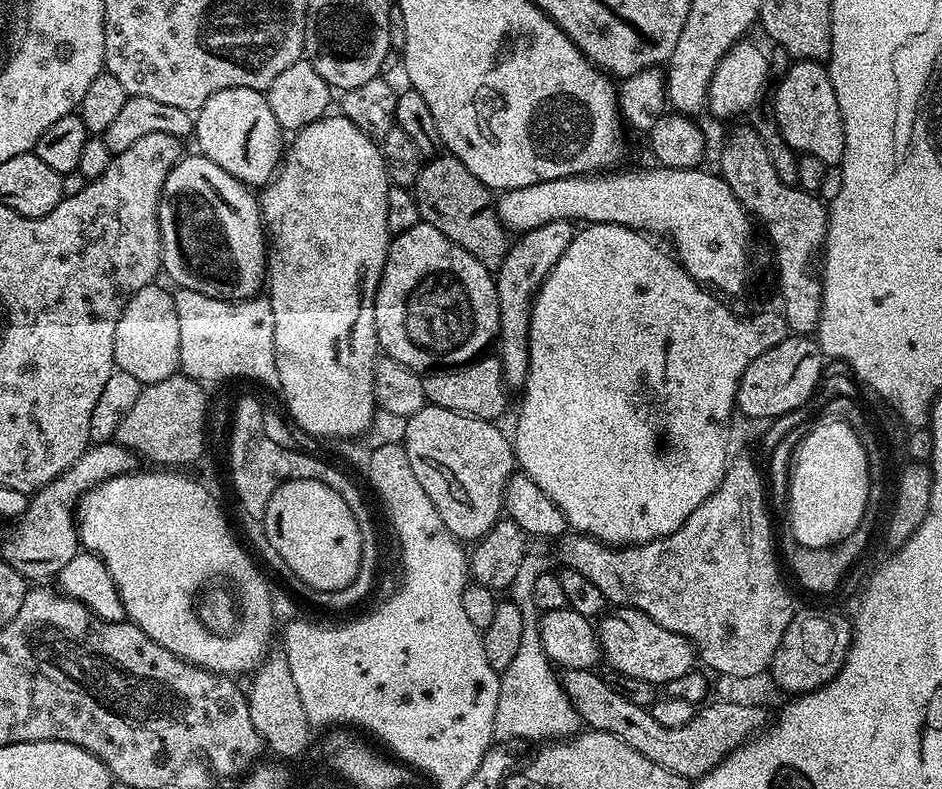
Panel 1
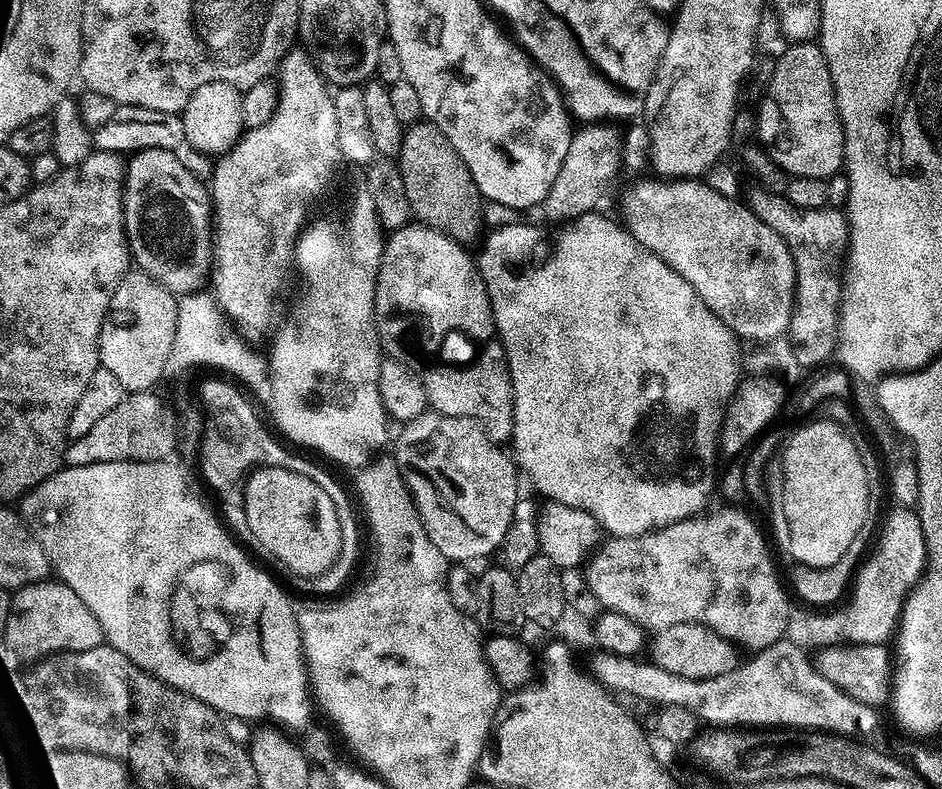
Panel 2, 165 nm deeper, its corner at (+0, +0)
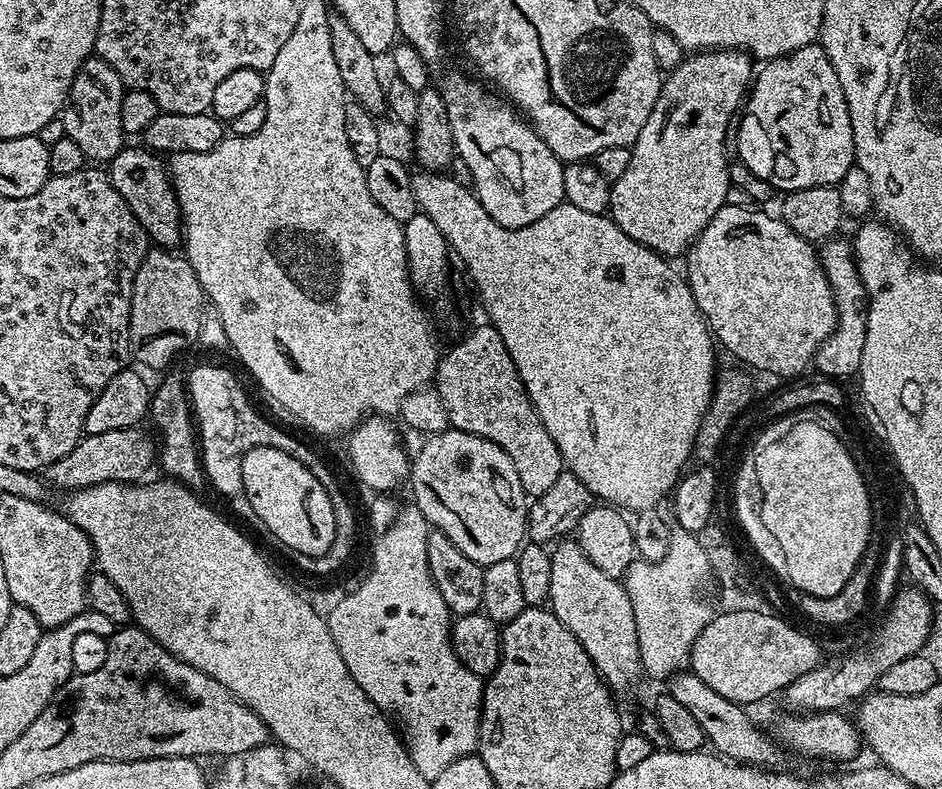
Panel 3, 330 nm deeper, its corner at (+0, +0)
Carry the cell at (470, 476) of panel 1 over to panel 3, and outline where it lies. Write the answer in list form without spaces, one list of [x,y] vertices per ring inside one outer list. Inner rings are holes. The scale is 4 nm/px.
[[[449,427],[446,432],[439,432],[437,436],[427,437],[425,446],[410,464],[410,488],[415,506],[422,510],[429,525],[435,531],[446,534],[466,558],[474,558],[484,568],[482,578],[482,611],[484,615],[498,625],[506,625],[518,614],[522,614],[526,607],[522,598],[522,582],[518,574],[515,557],[526,540],[528,526],[529,497],[526,495],[522,482],[518,478],[518,470],[514,470],[514,462],[494,442],[469,432],[463,432]]]

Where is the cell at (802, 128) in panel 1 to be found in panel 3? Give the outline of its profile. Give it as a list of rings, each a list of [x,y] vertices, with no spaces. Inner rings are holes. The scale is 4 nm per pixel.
[[[813,42],[767,61],[761,68],[764,69],[755,73],[736,128],[740,161],[754,170],[758,178],[770,182],[773,189],[780,191],[781,188],[784,194],[810,186],[839,184],[842,174],[856,163],[854,130],[850,126],[850,110],[842,94],[842,82],[838,82],[838,74],[834,74],[824,47]]]

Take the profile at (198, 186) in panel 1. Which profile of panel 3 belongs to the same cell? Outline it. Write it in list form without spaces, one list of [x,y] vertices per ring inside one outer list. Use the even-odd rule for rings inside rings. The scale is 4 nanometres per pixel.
[[[125,146],[111,160],[112,165],[106,168],[110,182],[126,206],[130,206],[134,218],[138,218],[149,241],[158,248],[175,249],[182,240],[182,221],[178,198],[172,189],[172,178],[168,175],[165,161],[143,146]]]

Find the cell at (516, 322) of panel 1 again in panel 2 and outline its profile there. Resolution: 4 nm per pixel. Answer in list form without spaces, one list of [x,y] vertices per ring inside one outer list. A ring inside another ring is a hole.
[[[601,123],[591,124],[581,127],[573,135],[570,142],[570,150],[566,150],[566,158],[562,162],[562,170],[558,170],[558,178],[554,180],[550,188],[550,194],[546,196],[542,205],[542,211],[555,222],[567,222],[578,216],[584,216],[587,212],[593,211],[597,207],[596,203],[604,196],[604,191],[608,188],[608,183],[616,176],[616,171],[621,171],[620,145],[622,136],[619,131],[615,132],[615,127]]]

